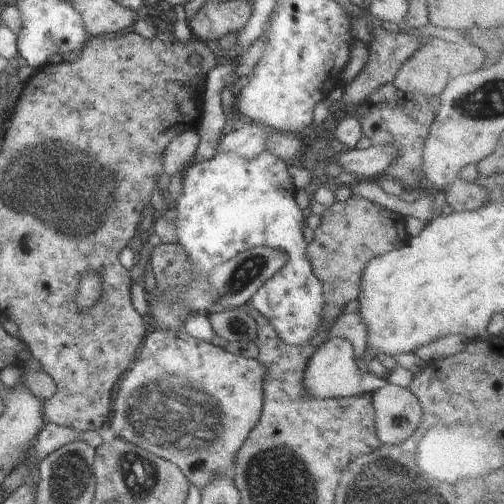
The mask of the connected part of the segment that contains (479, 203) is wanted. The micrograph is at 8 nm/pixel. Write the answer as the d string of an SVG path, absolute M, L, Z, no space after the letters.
M456 179L446 188L446 204L452 206L456 211L473 211L482 208L489 194L477 182L466 182L463 179Z

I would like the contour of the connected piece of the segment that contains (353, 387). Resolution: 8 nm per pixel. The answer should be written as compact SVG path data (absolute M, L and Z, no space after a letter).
M336 337L319 344L310 355L303 370L303 390L309 397L315 399L344 399L360 397L368 392L374 392L386 384L382 378L372 373L361 373L354 362L354 350L349 340Z

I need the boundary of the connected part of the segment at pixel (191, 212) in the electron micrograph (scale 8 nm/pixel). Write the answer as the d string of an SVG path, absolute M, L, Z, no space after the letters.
M264 150L251 161L234 153L217 152L209 161L193 162L187 166L182 176L182 194L174 199L177 204L176 243L187 250L189 259L199 270L197 278L191 283L191 288L180 296L187 304L189 314L192 311L204 314L211 312L215 296L210 290L209 272L212 272L215 266L248 249L266 247L278 249L286 261L284 266L255 292L250 305L269 320L277 335L288 344L304 345L315 335L323 314L323 288L306 256L307 242L303 235L305 216L296 204L296 187L286 168L292 163L294 162L282 162L280 157Z

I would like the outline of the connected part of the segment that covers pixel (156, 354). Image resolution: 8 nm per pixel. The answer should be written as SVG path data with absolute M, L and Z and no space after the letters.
M156 329L150 330L141 342L141 351L132 370L118 381L115 393L112 399L112 414L110 420L104 428L105 434L116 434L132 444L141 446L148 452L174 463L184 473L192 486L200 492L202 487L216 473L232 473L234 466L235 454L240 450L242 443L246 440L248 433L258 424L263 409L263 382L267 373L267 366L262 364L258 359L246 358L239 354L234 354L225 348L215 346L212 343L196 340L190 336L184 329Z

